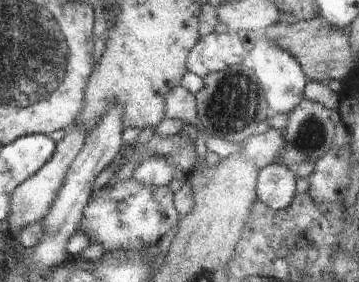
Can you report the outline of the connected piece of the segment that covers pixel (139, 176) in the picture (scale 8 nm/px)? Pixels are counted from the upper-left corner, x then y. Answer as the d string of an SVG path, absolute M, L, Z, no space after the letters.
M154 157L139 164L132 178L145 187L163 187L168 186L177 175L178 171L171 162Z

